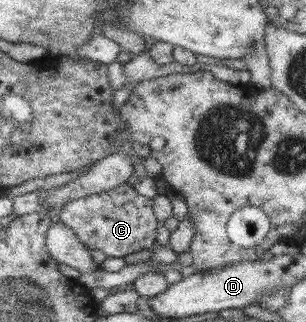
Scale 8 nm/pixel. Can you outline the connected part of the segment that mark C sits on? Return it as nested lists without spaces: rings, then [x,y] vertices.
[[[129,184],[113,190],[89,195],[63,205],[58,212],[59,222],[68,226],[89,251],[100,250],[105,257],[124,257],[153,246],[159,223],[152,211],[152,200],[139,196]]]

